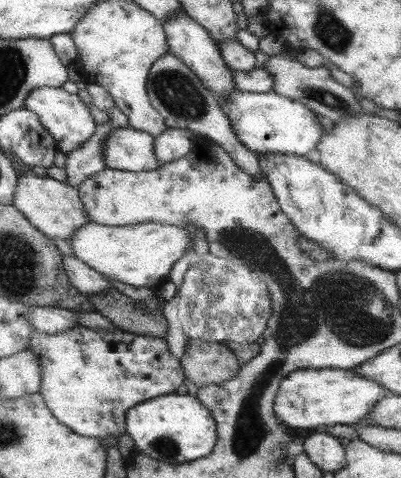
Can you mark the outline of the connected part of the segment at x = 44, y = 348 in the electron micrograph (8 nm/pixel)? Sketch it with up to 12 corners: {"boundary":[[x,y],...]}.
{"boundary":[[79,324],[37,333],[46,404],[90,438],[174,393],[156,336]]}

